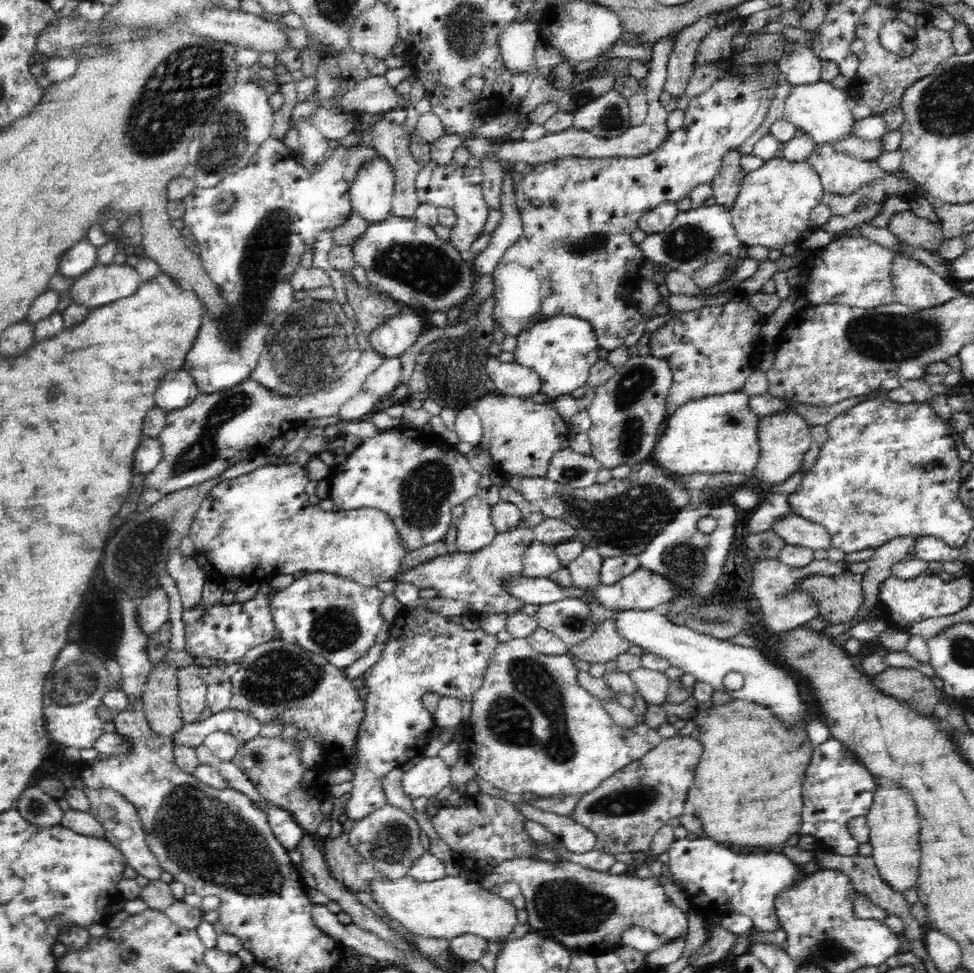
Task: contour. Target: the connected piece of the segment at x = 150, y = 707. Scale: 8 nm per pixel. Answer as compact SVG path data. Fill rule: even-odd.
M168 646L168 654L154 664L146 690L141 694L145 718L151 730L168 741L172 741L174 734L184 726L178 701L177 677L180 669L174 664L173 656L174 651Z

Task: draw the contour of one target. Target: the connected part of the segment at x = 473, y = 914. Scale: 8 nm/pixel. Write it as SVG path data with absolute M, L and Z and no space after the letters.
M410 876L374 881L372 900L383 907L392 920L412 935L452 940L464 934L484 938L493 945L507 940L518 924L516 908L500 894L482 888L478 879L446 876L432 882L415 881Z

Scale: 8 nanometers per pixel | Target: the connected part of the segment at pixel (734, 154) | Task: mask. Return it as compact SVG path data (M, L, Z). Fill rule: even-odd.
M738 147L729 150L722 159L722 166L712 182L713 197L716 204L731 210L736 202L745 173L740 166L740 152Z

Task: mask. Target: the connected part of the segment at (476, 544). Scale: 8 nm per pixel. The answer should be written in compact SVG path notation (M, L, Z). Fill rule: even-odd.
M474 495L472 498L466 500L463 504L465 511L460 519L457 520L457 535L456 535L456 552L476 552L494 540L498 532L494 528L493 522L490 518L491 506L485 503Z

